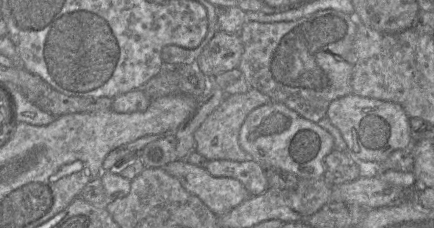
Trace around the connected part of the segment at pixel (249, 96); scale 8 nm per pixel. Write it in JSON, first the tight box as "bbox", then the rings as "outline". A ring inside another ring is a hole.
{"bbox":[194,88,272,161],"outline":[[[250,88],[245,93],[226,95],[223,102],[204,120],[194,133],[195,150],[208,160],[228,159],[246,161],[251,159],[239,144],[239,131],[247,115],[255,108],[272,102],[261,91]]]}

